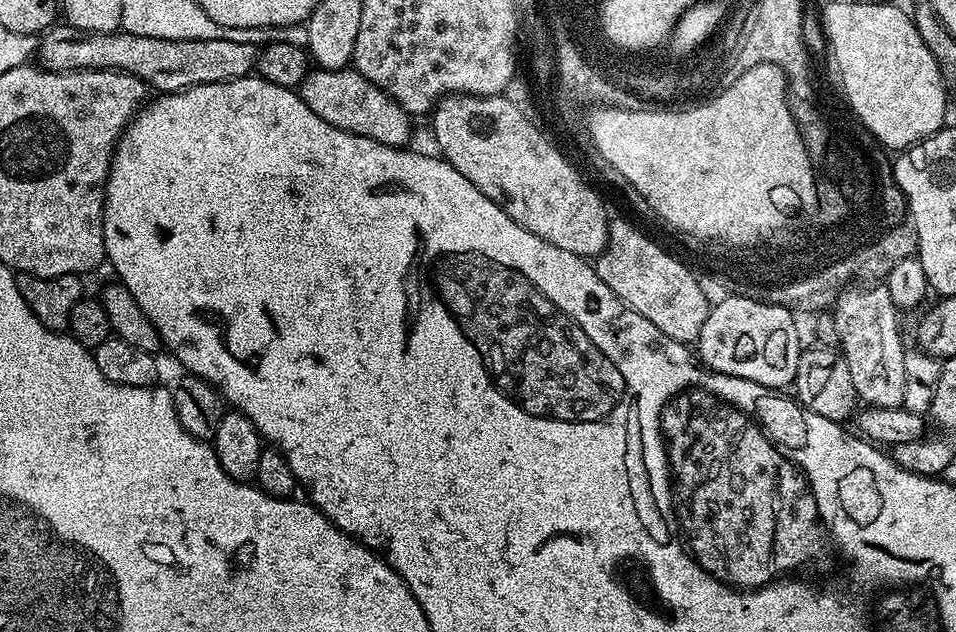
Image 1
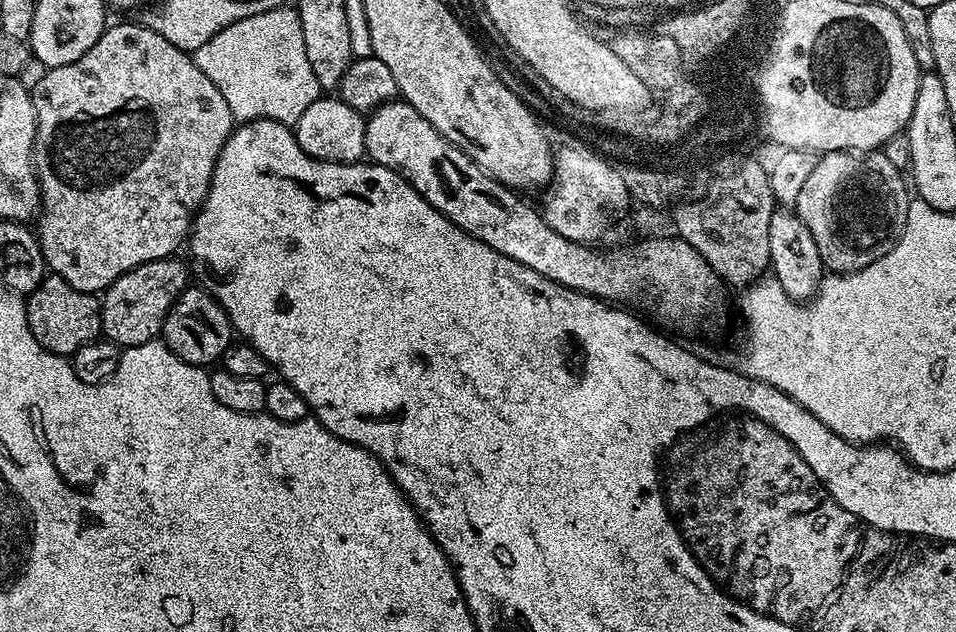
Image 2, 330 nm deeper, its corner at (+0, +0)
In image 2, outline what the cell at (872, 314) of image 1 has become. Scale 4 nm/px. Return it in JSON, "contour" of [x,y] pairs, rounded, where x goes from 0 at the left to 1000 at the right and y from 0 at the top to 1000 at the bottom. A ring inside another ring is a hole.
{"contour":[[[882,234],[876,241],[861,242],[857,248],[855,263],[844,277],[835,305],[831,334],[839,345],[839,351],[843,351],[847,370],[851,370],[856,402],[860,402],[860,415],[867,432],[899,430],[910,413],[926,405],[939,383],[941,366],[948,358],[948,332],[952,315],[951,293],[948,285],[946,293],[941,278],[945,278],[942,267],[937,266],[923,237],[888,241]]]}

